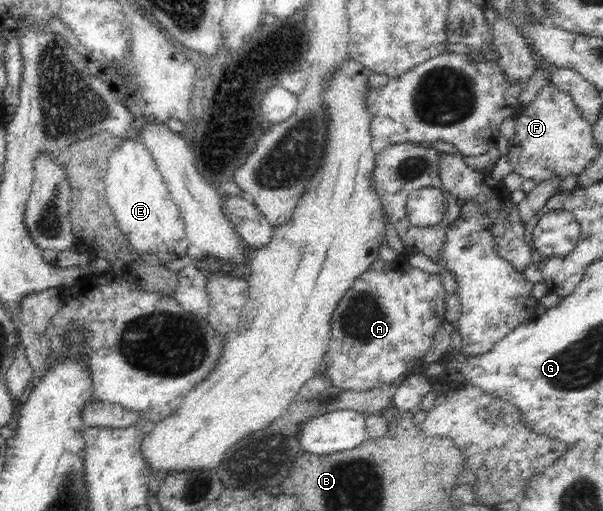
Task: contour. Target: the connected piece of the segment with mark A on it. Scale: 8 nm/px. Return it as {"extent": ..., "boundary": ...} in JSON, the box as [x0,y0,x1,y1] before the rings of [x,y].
{"extent":[321,258,446,392],"boundary":[[[379,258],[368,270],[366,270],[366,272],[364,272],[364,274],[362,274],[362,276],[360,276],[360,278],[358,278],[358,280],[354,280],[354,284],[346,290],[344,296],[342,296],[342,300],[340,300],[338,306],[334,308],[332,320],[330,320],[330,342],[328,342],[321,367],[325,376],[327,376],[327,380],[330,380],[330,382],[328,382],[330,387],[336,386],[341,390],[366,392],[374,388],[383,387],[384,385],[391,385],[397,378],[400,378],[400,376],[404,377],[412,374],[413,366],[417,362],[420,362],[421,358],[430,350],[433,340],[432,336],[434,336],[434,333],[444,321],[446,292],[440,272],[424,271],[414,268],[412,265],[410,265],[409,270],[400,269],[399,266],[397,266],[396,269],[390,270],[385,268],[382,263],[383,262]]]}

